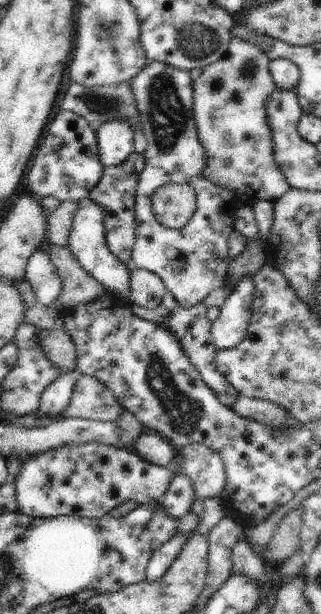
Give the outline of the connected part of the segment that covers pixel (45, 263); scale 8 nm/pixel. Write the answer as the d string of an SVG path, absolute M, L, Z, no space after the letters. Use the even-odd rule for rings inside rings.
M46 246L36 250L28 258L25 279L34 289L40 306L50 307L58 299L62 291L62 281Z

